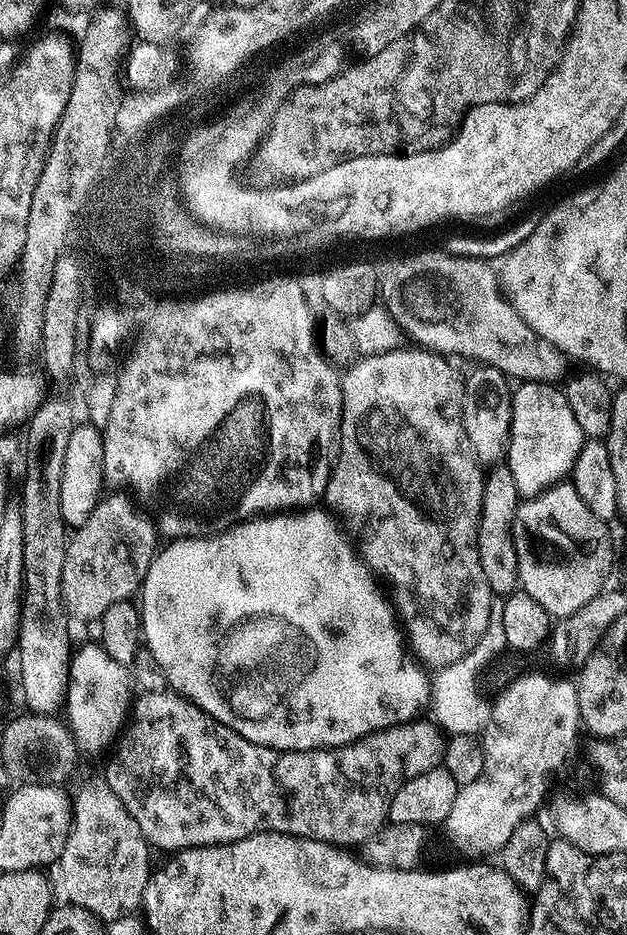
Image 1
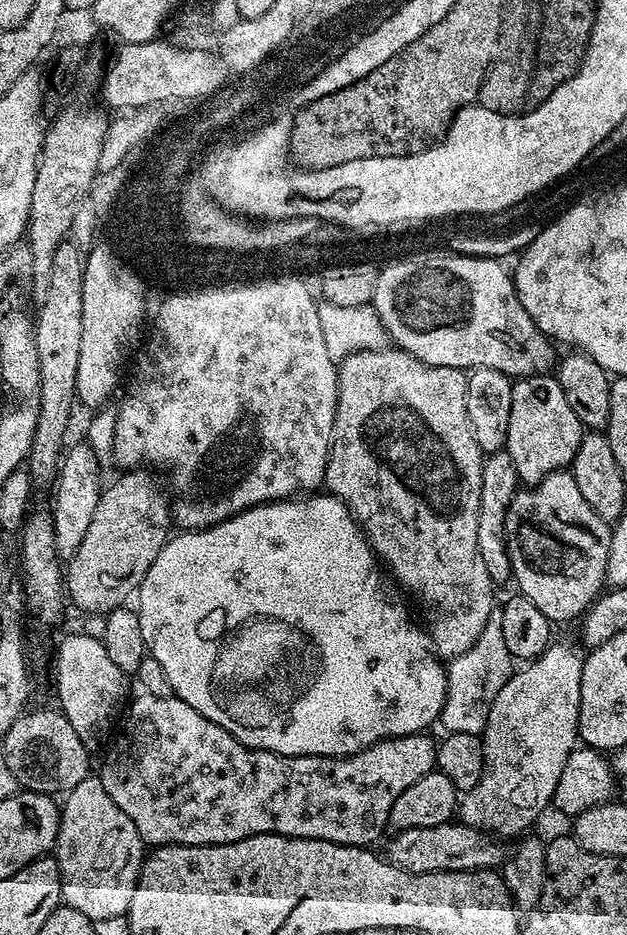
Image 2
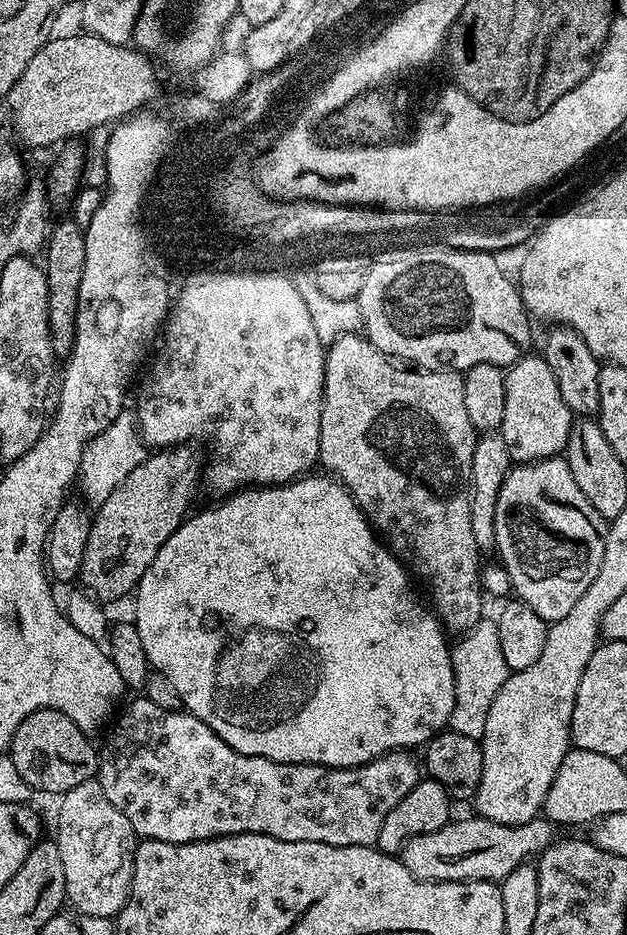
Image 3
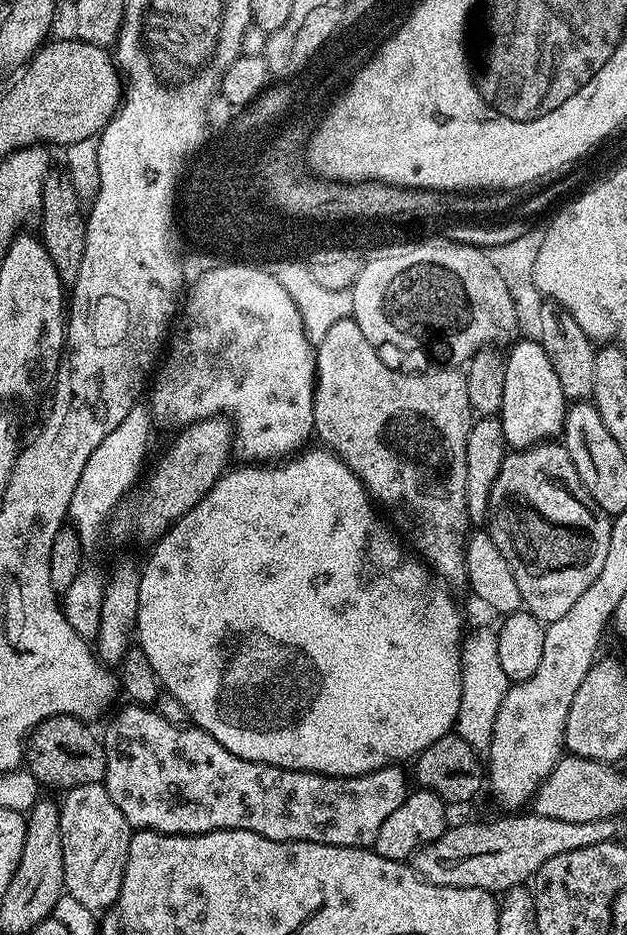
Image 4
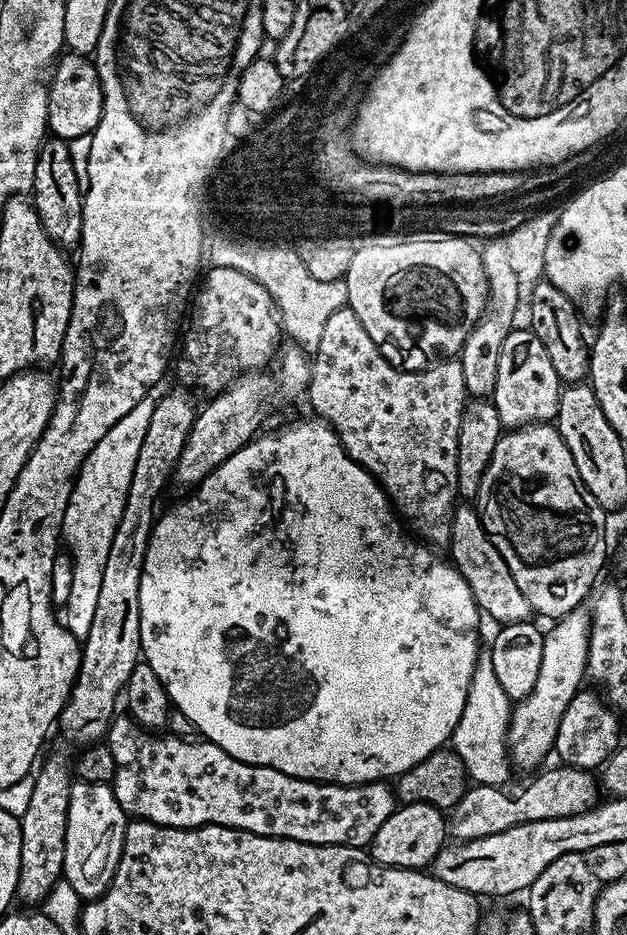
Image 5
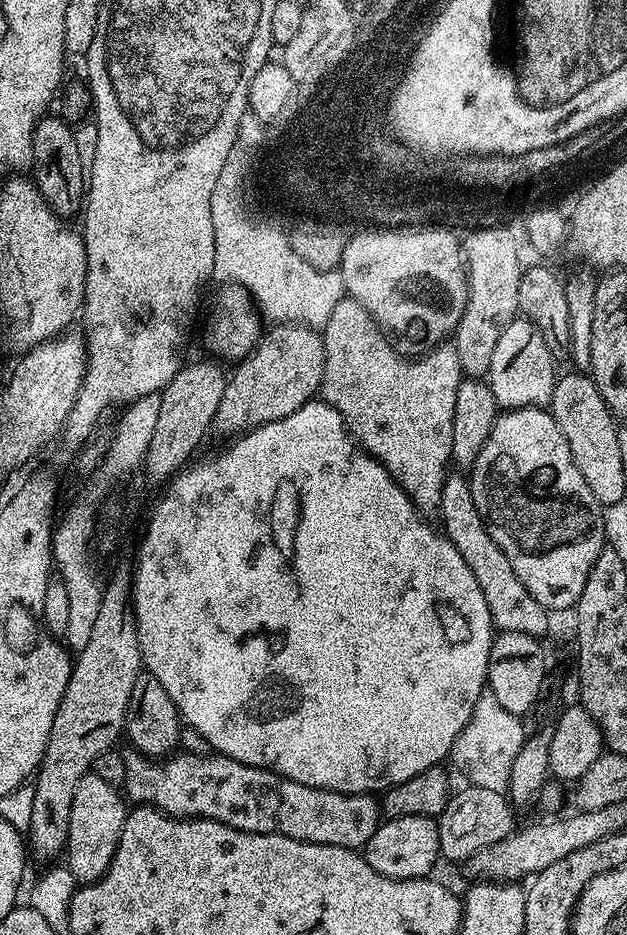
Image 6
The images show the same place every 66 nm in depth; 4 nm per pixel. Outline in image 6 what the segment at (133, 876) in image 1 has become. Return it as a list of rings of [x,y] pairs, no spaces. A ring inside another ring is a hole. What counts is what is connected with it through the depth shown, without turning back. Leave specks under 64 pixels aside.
[[[95,774],[84,776],[82,782],[78,782],[78,790],[74,790],[74,806],[70,806],[66,866],[76,875],[77,881],[99,880],[114,858],[126,815],[125,801],[122,796],[120,801],[119,795],[121,796],[121,793],[113,784],[103,781]]]

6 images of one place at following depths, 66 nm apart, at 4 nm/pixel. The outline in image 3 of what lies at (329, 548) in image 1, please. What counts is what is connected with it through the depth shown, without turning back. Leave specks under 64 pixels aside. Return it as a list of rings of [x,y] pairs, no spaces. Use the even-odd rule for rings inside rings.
[[[308,474],[288,484],[245,488],[197,516],[189,515],[178,530],[166,538],[154,562],[150,562],[146,574],[142,574],[134,593],[134,623],[142,646],[146,646],[149,665],[174,686],[181,705],[206,722],[206,726],[210,726],[210,730],[234,751],[283,764],[357,768],[387,752],[419,749],[437,732],[445,731],[454,710],[455,674],[446,629],[435,611],[425,601],[424,605],[408,585],[409,569],[380,539],[344,485],[331,475],[316,475]]]

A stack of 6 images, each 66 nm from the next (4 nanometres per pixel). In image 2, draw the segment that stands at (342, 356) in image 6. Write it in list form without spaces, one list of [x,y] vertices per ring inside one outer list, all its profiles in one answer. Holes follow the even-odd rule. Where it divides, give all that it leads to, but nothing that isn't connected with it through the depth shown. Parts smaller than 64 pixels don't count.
[[[353,351],[344,356],[344,361],[342,359],[339,361],[336,374],[336,417],[332,427],[332,446],[328,449],[328,465],[323,487],[331,495],[344,501],[349,512],[352,513],[352,519],[360,525],[364,539],[372,547],[373,552],[386,565],[387,571],[389,573],[392,571],[396,575],[397,582],[416,599],[416,604],[420,607],[421,614],[424,615],[425,625],[423,624],[423,627],[426,629],[433,653],[449,662],[474,646],[475,640],[479,638],[483,627],[486,626],[494,605],[494,599],[492,599],[494,585],[490,574],[486,574],[482,554],[478,554],[478,510],[480,509],[484,456],[478,442],[474,442],[474,434],[470,430],[470,422],[466,414],[468,378],[465,369],[430,366],[414,358],[408,352],[388,351]]]

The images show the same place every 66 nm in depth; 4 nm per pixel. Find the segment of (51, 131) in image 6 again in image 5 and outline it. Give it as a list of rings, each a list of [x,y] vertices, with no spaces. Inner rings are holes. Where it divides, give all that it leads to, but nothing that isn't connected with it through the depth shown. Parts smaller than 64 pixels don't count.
[[[59,138],[45,139],[38,154],[38,166],[34,170],[34,186],[30,199],[36,206],[46,234],[65,250],[75,249],[82,234],[82,210],[84,209],[84,192],[82,176],[76,173],[76,164],[72,161],[69,141]]]

